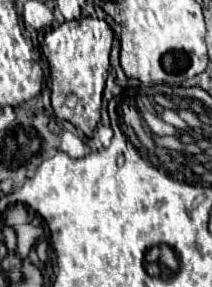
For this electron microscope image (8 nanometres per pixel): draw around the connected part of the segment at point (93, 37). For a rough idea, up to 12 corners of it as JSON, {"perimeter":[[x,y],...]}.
{"perimeter":[[104,19],[44,36],[52,109],[92,137],[110,70]]}

